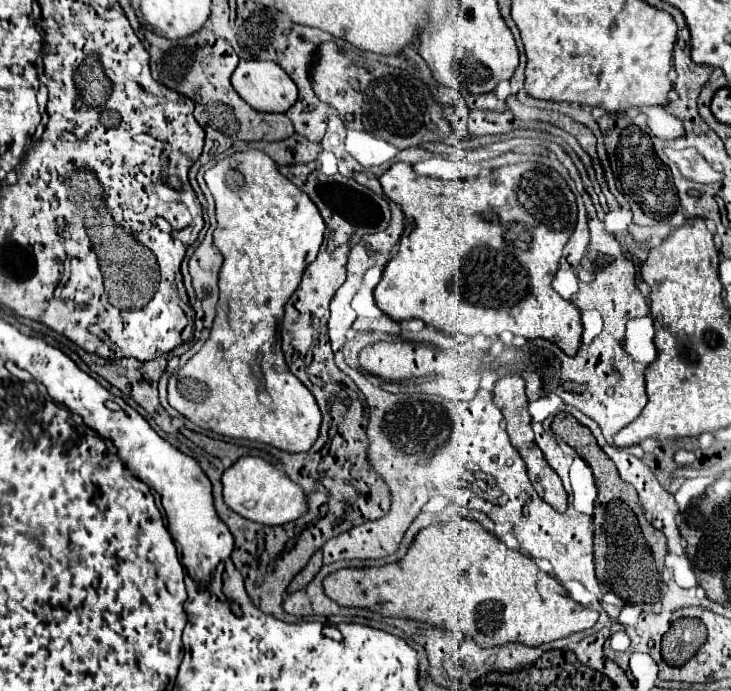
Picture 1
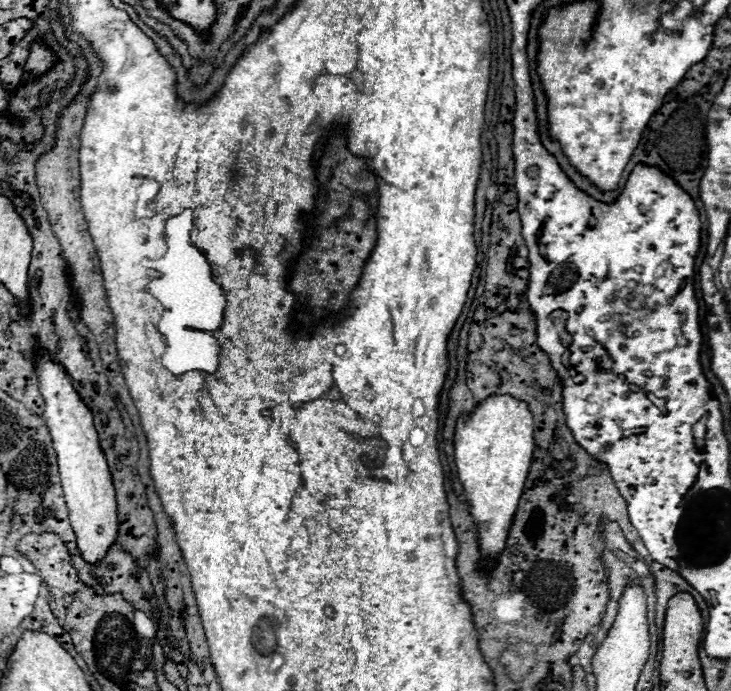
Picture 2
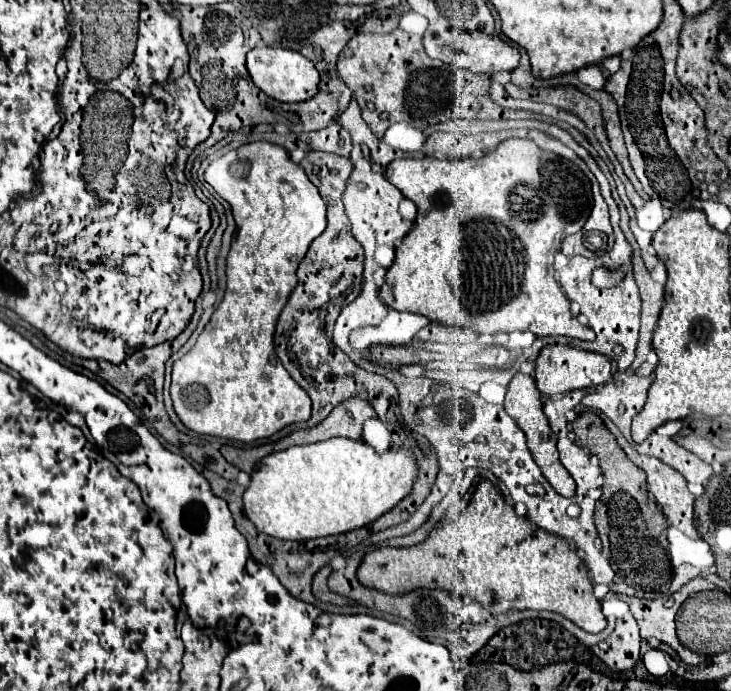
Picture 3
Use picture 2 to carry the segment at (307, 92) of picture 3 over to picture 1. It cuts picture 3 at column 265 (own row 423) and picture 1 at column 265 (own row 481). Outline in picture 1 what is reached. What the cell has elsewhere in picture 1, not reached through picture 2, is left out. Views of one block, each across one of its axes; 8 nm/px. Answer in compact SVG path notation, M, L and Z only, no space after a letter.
M240 60L232 86L258 112L288 112L298 98L294 80L274 62Z

